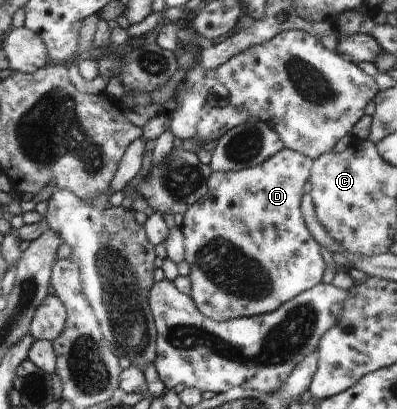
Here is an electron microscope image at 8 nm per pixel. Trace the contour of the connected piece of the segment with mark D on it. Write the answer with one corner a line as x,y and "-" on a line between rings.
283,147
263,164
237,172
210,174
207,179
208,193
188,208
180,226
185,260
191,267
190,297
202,315
223,322
267,314
322,281
327,265
321,247
308,231
300,209
312,164
310,157

